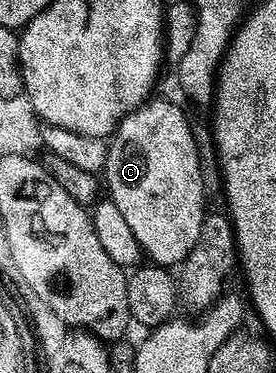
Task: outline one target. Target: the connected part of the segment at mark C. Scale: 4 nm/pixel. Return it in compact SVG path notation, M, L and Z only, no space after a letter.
M146 101L144 106L131 111L108 139L103 186L115 208L119 208L123 220L127 220L135 240L139 240L142 255L158 266L177 268L184 262L191 248L195 248L203 228L207 213L205 178L201 175L201 154L197 151L197 138L189 127L188 116L173 102L153 101Z

